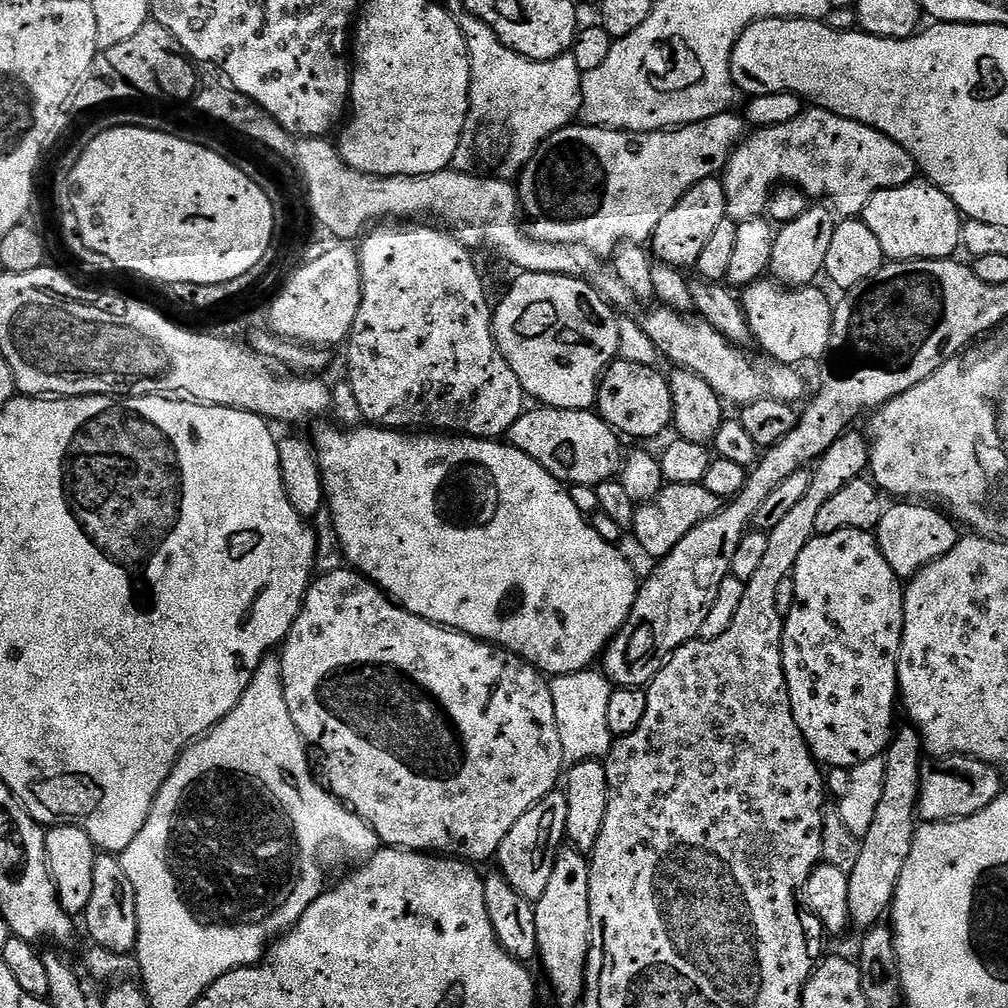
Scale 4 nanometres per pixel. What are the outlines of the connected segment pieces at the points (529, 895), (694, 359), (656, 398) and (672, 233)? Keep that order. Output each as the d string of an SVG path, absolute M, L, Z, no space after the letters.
M554 791L530 806L530 810L526 810L526 814L522 814L522 818L518 818L514 826L510 826L506 838L502 838L498 853L498 871L506 878L506 882L510 882L510 886L514 886L518 894L522 894L522 898L533 902L542 898L546 882L550 882L550 870L554 870L556 853L566 840L564 831L567 809L568 803L563 791Z
M656 306L656 309L642 320L642 330L654 342L657 353L664 356L676 368L685 368L701 376L719 394L721 401L729 405L743 406L755 400L772 397L774 400L803 401L804 380L795 367L768 362L760 369L748 357L743 356L737 345L725 339L706 321L692 314L673 312L671 308Z
M617 358L600 377L595 407L617 433L625 437L633 436L636 440L648 440L651 436L660 436L664 431L669 431L672 423L672 399L668 378L663 371L656 371L655 367L647 368Z
M719 179L703 180L695 184L666 214L666 218L658 222L658 228L654 230L650 241L651 255L659 263L668 264L671 268L691 269L698 262L698 254L702 254L708 239L714 235L718 222L725 220L725 204L724 185Z

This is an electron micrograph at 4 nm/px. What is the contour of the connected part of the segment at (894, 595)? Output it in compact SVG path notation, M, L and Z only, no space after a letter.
M838 530L834 534L815 535L802 554L798 554L796 568L790 577L794 586L792 609L784 616L784 633L782 634L782 666L788 687L788 701L792 707L794 722L802 734L802 738L812 751L812 757L821 765L829 764L832 768L851 770L862 762L870 762L870 758L883 756L894 735L892 728L892 711L898 708L898 689L896 686L896 663L900 657L902 644L902 626L904 625L904 588L901 577L890 570L890 562L882 554L875 535L862 530Z

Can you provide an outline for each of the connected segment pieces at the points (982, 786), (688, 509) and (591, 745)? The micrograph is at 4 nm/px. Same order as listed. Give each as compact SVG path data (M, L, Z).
M957 754L928 763L920 769L920 796L916 799L916 811L921 821L942 824L946 820L964 820L986 810L986 806L1002 795L1002 777L986 762Z
M665 484L653 500L643 501L637 507L630 532L631 535L636 535L641 550L646 555L653 556L653 561L658 562L663 556L670 554L670 550L674 550L674 546L678 546L678 542L686 538L690 530L694 530L694 526L706 522L713 514L719 512L721 507L721 497L710 494L710 490L706 490L703 484Z
M585 670L575 672L572 675L555 676L549 681L549 684L551 686L551 698L554 700L556 729L559 734L556 744L561 763L569 768L578 762L601 759L606 756L614 742L606 723L606 709L614 691L611 680L599 671Z

